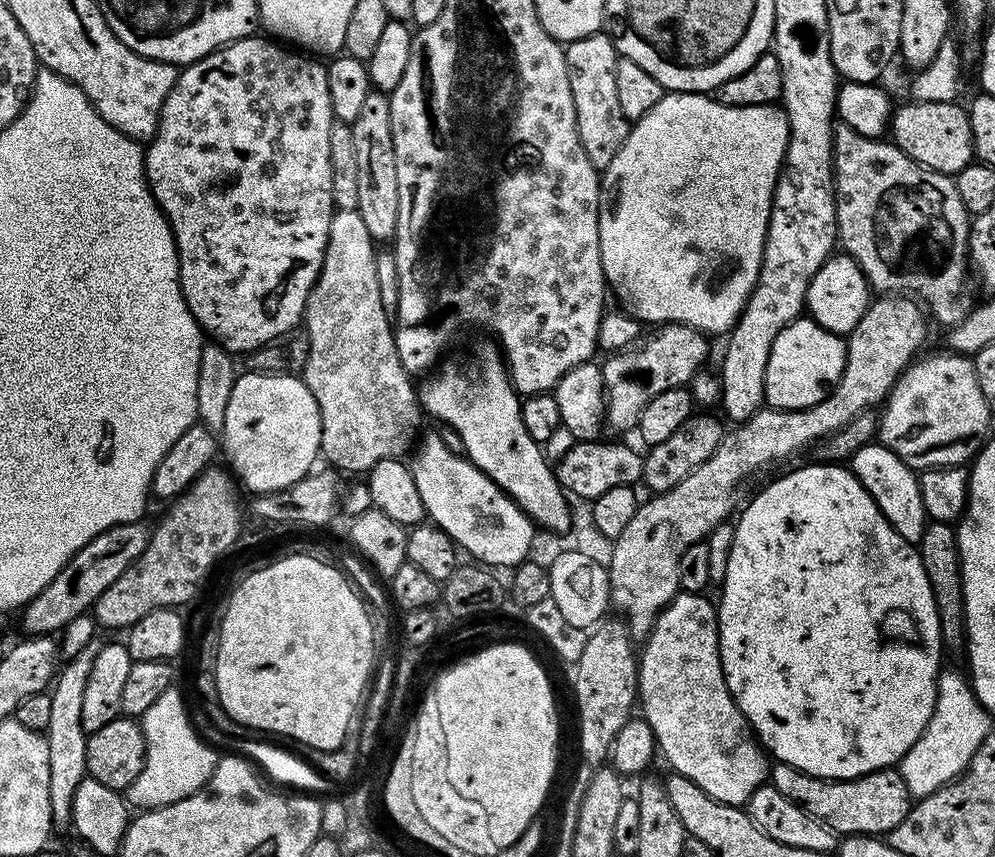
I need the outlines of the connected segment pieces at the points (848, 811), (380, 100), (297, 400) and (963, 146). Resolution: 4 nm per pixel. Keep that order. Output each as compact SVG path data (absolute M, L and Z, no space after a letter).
M773 763L770 768L770 783L782 794L782 798L790 798L794 806L806 810L818 822L822 822L831 832L845 836L875 836L887 834L894 830L906 818L910 807L910 797L904 779L895 767L879 768L865 776L853 780L824 780L821 776L811 776L789 764Z
M375 90L368 92L358 118L354 118L351 126L358 165L358 206L355 211L362 218L366 230L370 230L373 241L395 241L398 230L398 166L389 97Z
M245 371L237 375L234 390L230 390L230 403L226 406L226 422L222 429L222 452L232 463L235 479L241 485L244 483L252 494L277 492L298 482L313 471L315 464L312 463L321 455L318 402L314 402L314 394L310 394L299 375L288 375Z
M912 100L895 109L890 125L891 143L897 144L907 156L922 166L955 177L973 163L972 131L968 109L960 102L922 102Z

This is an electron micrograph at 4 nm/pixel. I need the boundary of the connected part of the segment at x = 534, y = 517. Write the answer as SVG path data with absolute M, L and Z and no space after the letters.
M495 343L480 344L461 364L443 364L435 369L433 380L419 385L421 409L456 431L464 447L463 455L474 467L485 472L534 525L551 532L567 533L572 527L569 497L560 487L545 449L536 444L534 438L526 434L526 426L522 426L521 397L512 386L499 347Z

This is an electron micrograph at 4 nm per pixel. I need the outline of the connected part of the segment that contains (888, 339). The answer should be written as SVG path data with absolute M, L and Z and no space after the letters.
M884 294L869 303L858 326L854 326L854 330L846 337L846 366L842 370L842 378L838 378L832 393L822 402L802 410L782 410L767 406L761 408L748 420L737 423L733 432L725 431L720 445L709 460L702 462L688 477L682 478L672 489L655 493L650 498L653 500L645 499L641 503L626 530L622 530L622 534L618 534L618 538L612 541L613 558L607 567L611 607L621 612L619 615L626 621L632 638L644 638L651 632L660 611L680 591L678 566L682 563L682 554L686 554L686 549L690 546L707 541L708 535L725 523L732 511L737 511L736 495L739 494L740 487L759 468L768 468L779 460L788 460L803 448L811 449L817 442L826 440L845 428L858 414L875 409L887 401L904 369L917 359L916 351L923 346L924 335L928 332L929 321L925 309L915 299L912 301L907 298L912 299L904 294Z

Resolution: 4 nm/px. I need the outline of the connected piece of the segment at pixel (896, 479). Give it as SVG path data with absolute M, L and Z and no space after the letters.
M879 442L860 447L852 456L850 471L862 482L862 486L875 500L875 504L883 512L892 526L912 543L919 543L928 523L925 507L922 505L920 482L917 473L902 462L893 451Z

